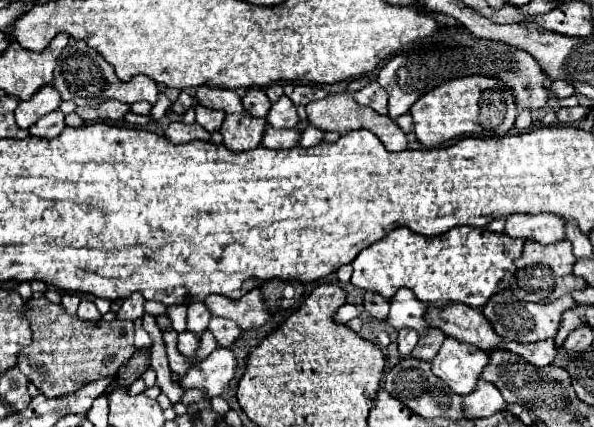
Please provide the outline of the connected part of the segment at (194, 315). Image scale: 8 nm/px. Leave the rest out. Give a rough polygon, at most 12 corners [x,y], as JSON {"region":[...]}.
{"region":[[202,303],[188,305],[186,329],[202,337],[210,311]]}

